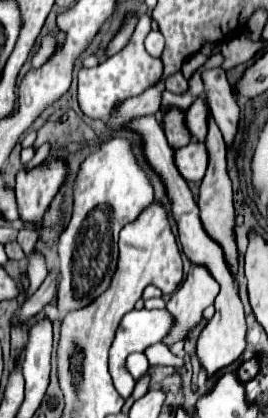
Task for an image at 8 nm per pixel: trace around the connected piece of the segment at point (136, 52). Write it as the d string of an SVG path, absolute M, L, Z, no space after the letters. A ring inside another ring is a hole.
M141 16L141 20L137 22L137 28L129 40L129 44L109 56L107 60L103 60L99 66L95 68L81 68L79 70L79 108L85 116L95 118L95 120L107 120L109 114L113 112L113 108L131 98L131 96L139 96L143 94L151 84L157 84L163 76L163 60L161 58L153 58L147 54L147 50L143 48L145 36L151 32L151 18L149 16Z

